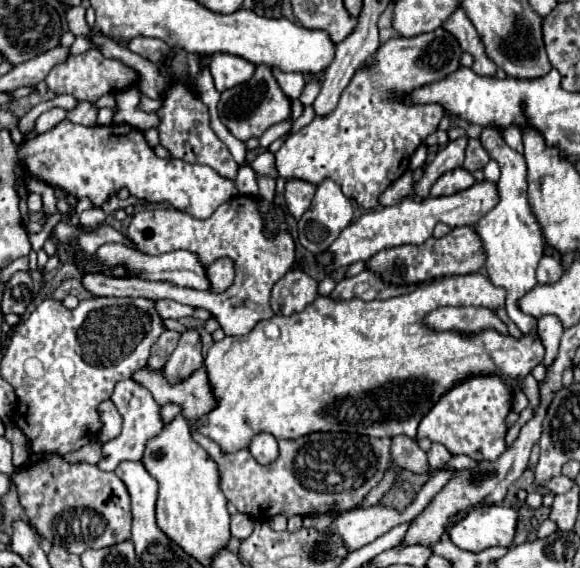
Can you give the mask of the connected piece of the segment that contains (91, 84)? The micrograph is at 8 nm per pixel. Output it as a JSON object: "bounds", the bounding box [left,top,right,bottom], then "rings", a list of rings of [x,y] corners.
{"bounds":[45,48,137,102],"rings":[[[91,48],[85,54],[79,56],[69,56],[63,64],[57,64],[45,78],[45,84],[49,86],[49,90],[53,90],[55,94],[71,94],[77,100],[87,100],[87,102],[95,102],[97,98],[101,98],[103,94],[115,94],[121,92],[129,86],[133,86],[137,82],[137,72],[117,60],[107,60],[101,56],[99,50]]]}

